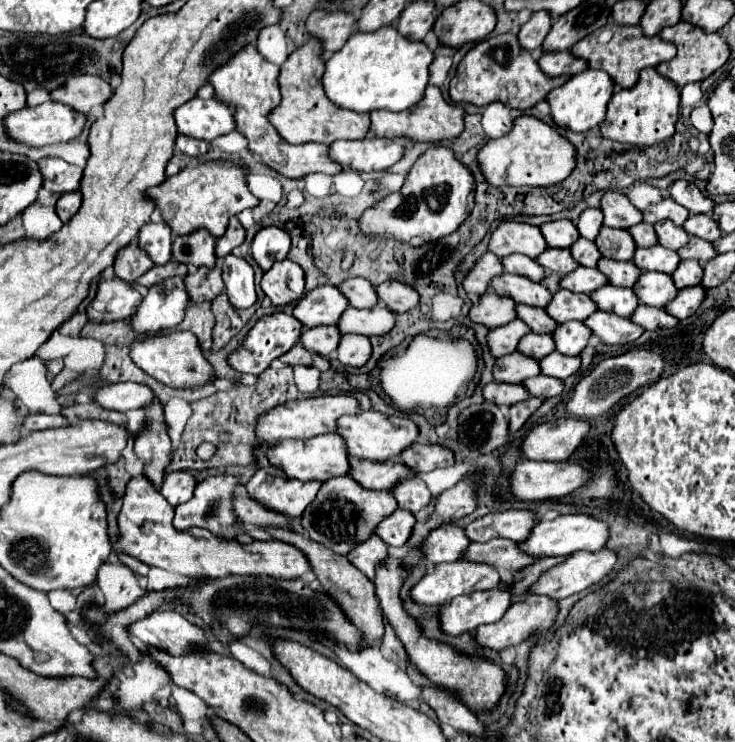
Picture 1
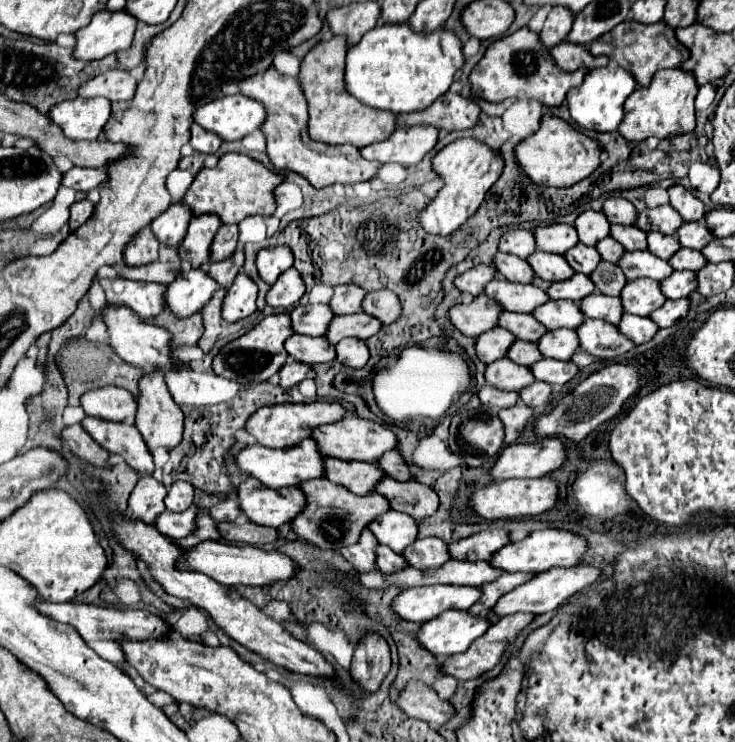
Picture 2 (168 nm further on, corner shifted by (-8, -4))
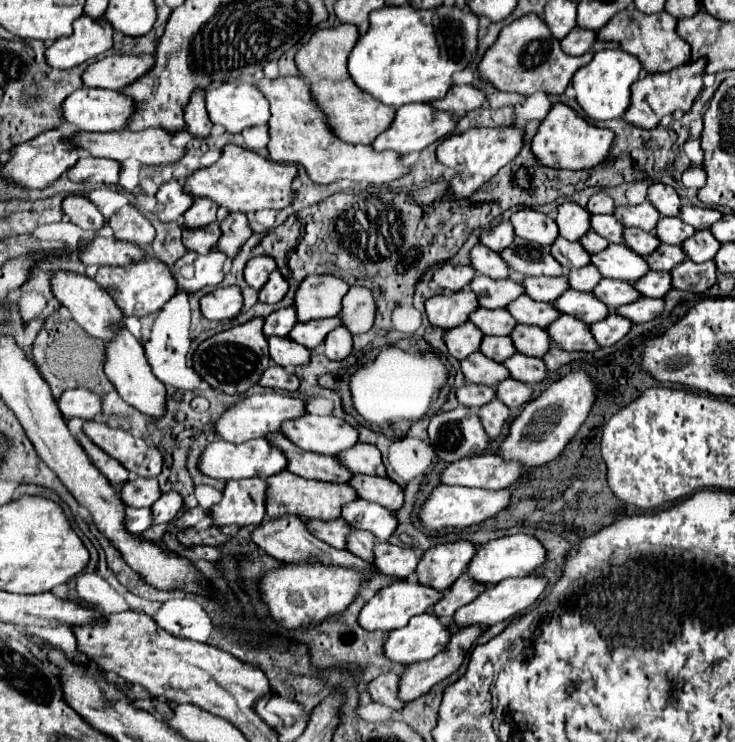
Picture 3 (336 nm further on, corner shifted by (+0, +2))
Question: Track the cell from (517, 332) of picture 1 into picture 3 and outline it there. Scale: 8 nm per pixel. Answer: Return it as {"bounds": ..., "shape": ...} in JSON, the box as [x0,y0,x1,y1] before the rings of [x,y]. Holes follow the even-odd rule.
{"bounds":[446,322,484,360],"shape":[[[464,322],[462,326],[456,326],[456,328],[446,332],[448,350],[458,360],[464,360],[466,356],[478,352],[480,344],[482,344],[482,338],[484,338],[484,334],[472,322]]]}

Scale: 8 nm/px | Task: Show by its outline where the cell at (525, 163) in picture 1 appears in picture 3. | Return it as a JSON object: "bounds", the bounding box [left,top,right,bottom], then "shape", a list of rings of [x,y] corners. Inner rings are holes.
{"bounds":[532,104,614,170],"shape":[[[554,104],[548,116],[540,122],[536,136],[532,138],[532,154],[540,166],[556,168],[556,170],[584,170],[600,164],[604,156],[608,156],[614,134],[610,130],[596,128],[580,118],[566,104]]]}

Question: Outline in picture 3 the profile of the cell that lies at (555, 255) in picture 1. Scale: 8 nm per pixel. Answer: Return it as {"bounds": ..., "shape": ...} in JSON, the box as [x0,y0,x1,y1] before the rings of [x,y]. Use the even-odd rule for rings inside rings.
{"bounds":[500,238,564,276],"shape":[[[516,238],[500,256],[506,260],[510,270],[518,270],[526,276],[562,276],[564,268],[548,252],[550,246],[532,244],[528,240]]]}

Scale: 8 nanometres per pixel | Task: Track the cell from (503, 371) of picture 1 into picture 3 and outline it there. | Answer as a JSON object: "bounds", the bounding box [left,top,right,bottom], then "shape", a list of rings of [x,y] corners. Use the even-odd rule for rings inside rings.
{"bounds":[460,352,510,386],"shape":[[[482,352],[468,356],[460,364],[462,364],[462,372],[464,372],[466,380],[474,382],[474,384],[496,386],[498,382],[510,378],[510,372],[508,372],[508,368],[504,368],[504,364],[500,364],[492,358],[488,360],[488,356],[484,356]]]}

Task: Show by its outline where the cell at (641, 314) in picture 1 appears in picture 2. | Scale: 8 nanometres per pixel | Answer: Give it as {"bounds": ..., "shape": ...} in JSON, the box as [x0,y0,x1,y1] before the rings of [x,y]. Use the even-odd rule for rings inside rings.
{"bounds":[618,314,658,344],"shape":[[[624,314],[624,318],[618,324],[618,330],[626,338],[630,338],[634,344],[644,344],[644,342],[648,342],[656,334],[658,326],[650,318],[640,318],[640,316],[634,316],[634,314]]]}

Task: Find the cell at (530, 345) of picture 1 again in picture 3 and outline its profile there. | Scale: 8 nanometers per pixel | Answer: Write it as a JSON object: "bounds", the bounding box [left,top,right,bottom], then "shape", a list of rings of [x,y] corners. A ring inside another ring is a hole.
{"bounds":[480,336,518,362],"shape":[[[484,336],[480,352],[496,362],[504,362],[518,350],[514,348],[514,342],[510,336]]]}

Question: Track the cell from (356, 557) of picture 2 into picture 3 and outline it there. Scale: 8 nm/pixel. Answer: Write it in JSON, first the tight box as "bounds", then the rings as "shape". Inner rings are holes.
{"bounds":[306,518,352,550],"shape":[[[342,518],[332,520],[328,524],[320,524],[318,520],[310,520],[306,526],[312,532],[312,536],[316,536],[318,540],[322,540],[322,542],[334,546],[334,548],[340,548],[340,550],[346,548],[346,538],[348,538],[348,534],[352,530]]]}

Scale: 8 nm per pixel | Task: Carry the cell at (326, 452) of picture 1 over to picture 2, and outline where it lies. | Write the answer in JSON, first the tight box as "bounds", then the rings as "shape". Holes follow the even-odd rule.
{"bounds":[236,438,324,488],"shape":[[[304,438],[304,442],[298,442],[296,446],[290,448],[264,448],[260,444],[256,446],[246,446],[242,452],[236,454],[236,464],[238,468],[260,480],[264,486],[268,488],[282,488],[282,486],[298,486],[304,480],[312,480],[312,478],[322,478],[324,476],[324,462],[322,462],[322,454],[318,452],[316,442],[312,442],[312,438]]]}

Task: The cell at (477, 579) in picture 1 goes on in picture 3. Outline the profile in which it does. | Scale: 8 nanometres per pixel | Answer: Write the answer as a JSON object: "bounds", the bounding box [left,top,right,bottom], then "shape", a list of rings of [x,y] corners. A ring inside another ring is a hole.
{"bounds":[358,580,444,632],"shape":[[[402,580],[402,582],[394,582],[388,588],[382,588],[380,592],[376,592],[376,596],[366,602],[366,606],[362,608],[358,622],[362,628],[366,630],[384,630],[390,632],[394,628],[402,628],[408,624],[408,620],[416,614],[428,612],[440,598],[444,596],[444,592],[432,588],[432,586],[424,586],[418,580]]]}

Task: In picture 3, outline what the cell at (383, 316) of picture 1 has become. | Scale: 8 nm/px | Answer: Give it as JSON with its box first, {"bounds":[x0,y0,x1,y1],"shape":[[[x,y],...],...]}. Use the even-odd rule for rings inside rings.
{"bounds":[288,316,342,350],"shape":[[[340,316],[320,318],[320,320],[310,320],[310,322],[296,324],[296,328],[292,328],[292,332],[288,336],[292,340],[298,340],[298,344],[304,344],[310,350],[316,350],[324,344],[324,338],[328,336],[328,332],[332,332],[338,326],[342,326]]]}

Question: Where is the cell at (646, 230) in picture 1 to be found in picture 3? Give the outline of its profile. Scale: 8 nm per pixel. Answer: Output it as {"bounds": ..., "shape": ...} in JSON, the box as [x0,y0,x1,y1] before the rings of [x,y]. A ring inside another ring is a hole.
{"bounds":[590,216,624,244],"shape":[[[592,216],[590,226],[594,232],[604,236],[608,242],[614,242],[614,244],[624,242],[624,236],[622,236],[624,226],[614,216]]]}

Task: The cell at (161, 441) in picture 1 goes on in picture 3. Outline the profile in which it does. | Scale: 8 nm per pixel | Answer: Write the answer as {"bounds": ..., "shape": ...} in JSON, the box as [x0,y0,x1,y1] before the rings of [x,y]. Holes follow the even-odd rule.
{"bounds":[104,328,166,420],"shape":[[[124,328],[124,332],[120,332],[120,336],[116,336],[116,340],[112,344],[106,344],[106,368],[104,370],[106,370],[106,376],[110,378],[110,382],[116,386],[118,394],[128,404],[132,404],[142,414],[152,416],[154,420],[164,418],[164,414],[166,414],[166,388],[152,374],[152,368],[146,360],[142,344],[126,328]]]}

